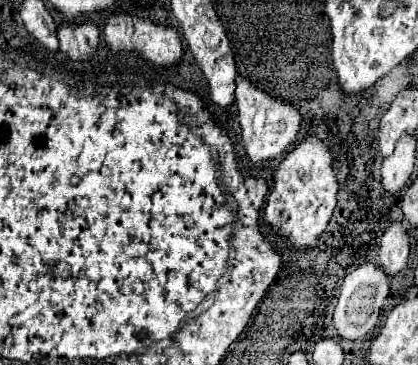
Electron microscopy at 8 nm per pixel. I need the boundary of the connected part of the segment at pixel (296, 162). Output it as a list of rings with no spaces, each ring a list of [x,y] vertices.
[[[307,134],[295,144],[291,152],[285,154],[283,162],[279,164],[273,190],[267,196],[263,218],[297,248],[315,246],[317,238],[325,232],[325,226],[331,220],[337,190],[339,186],[333,172],[333,156],[329,148],[317,136]]]

